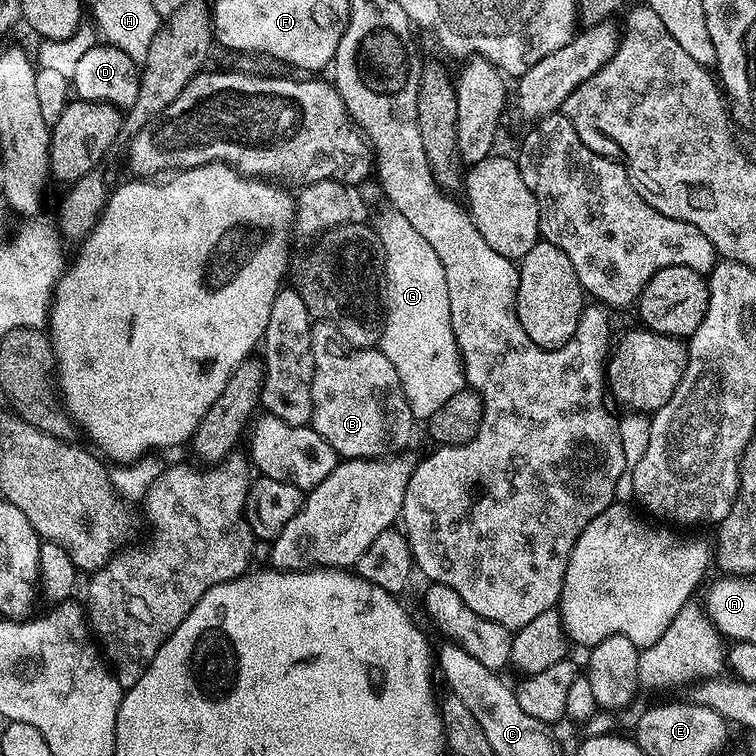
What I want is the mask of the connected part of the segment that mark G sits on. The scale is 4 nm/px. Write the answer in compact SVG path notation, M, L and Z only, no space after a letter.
M383 206L376 212L376 221L374 227L376 235L380 238L380 244L384 248L384 274L382 277L382 300L386 305L384 312L384 330L380 334L379 349L386 354L386 358L390 358L390 362L394 362L394 370L398 370L398 378L402 382L402 390L406 394L406 402L410 406L413 417L427 418L430 414L434 414L434 410L438 410L438 406L442 406L442 402L446 402L446 398L458 394L458 390L465 387L464 365L460 358L460 349L456 346L454 338L454 330L450 326L450 302L446 294L446 274L442 270L442 262L438 262L438 254L434 254L434 250L430 247L430 242L426 242L426 238L422 238L422 234L418 234L418 230L414 230L414 226L410 226L410 222L406 218L402 218L402 214L398 214L398 210L394 210L391 206Z

